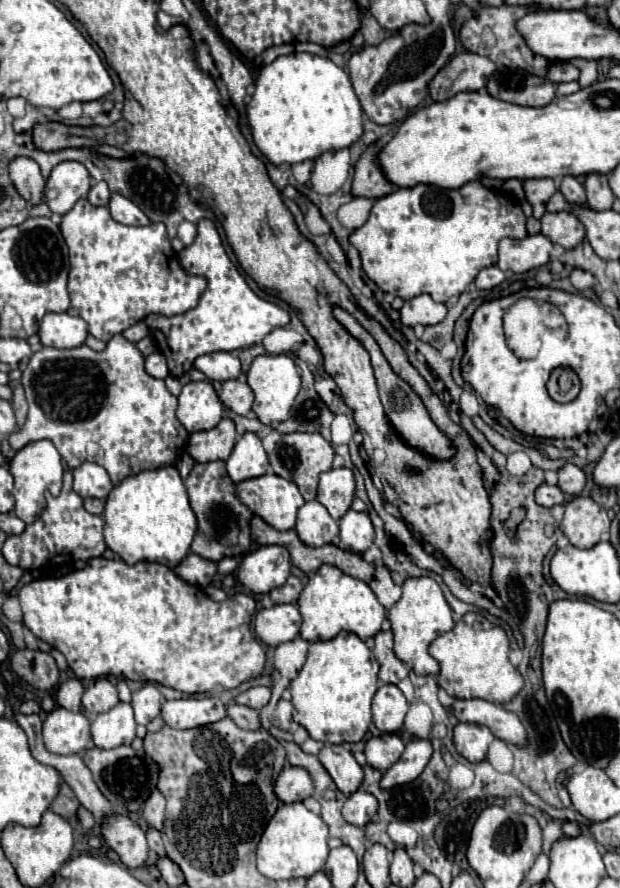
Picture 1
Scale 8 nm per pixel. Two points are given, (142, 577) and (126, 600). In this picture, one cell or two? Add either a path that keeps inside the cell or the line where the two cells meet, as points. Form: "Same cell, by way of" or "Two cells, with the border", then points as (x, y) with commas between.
Same cell, by way of (140, 586)

